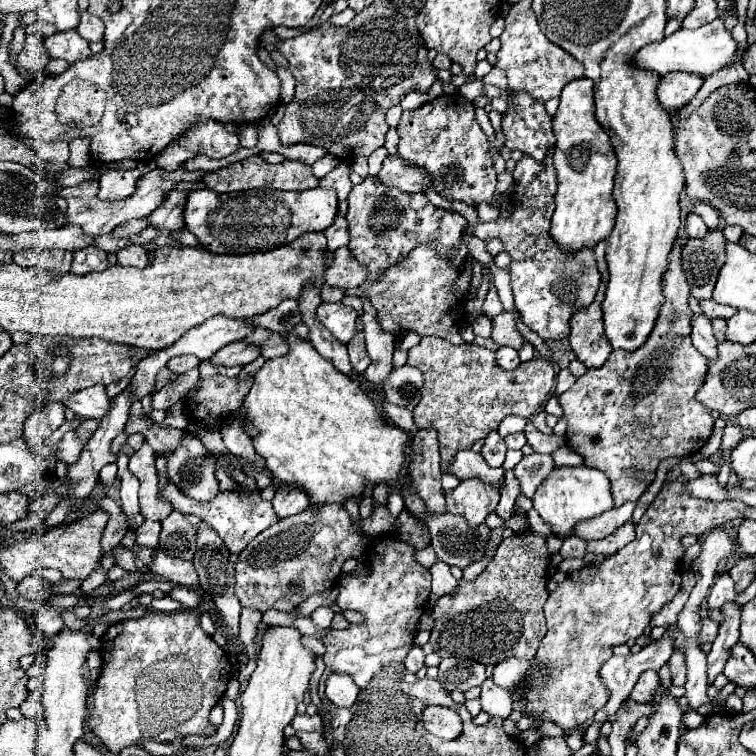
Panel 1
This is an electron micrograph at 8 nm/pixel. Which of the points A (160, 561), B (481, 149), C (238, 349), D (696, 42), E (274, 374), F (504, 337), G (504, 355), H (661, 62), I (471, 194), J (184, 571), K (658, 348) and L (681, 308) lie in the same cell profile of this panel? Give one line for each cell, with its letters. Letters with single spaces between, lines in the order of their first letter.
A J
B I
C
D H
E
F
G
K L

